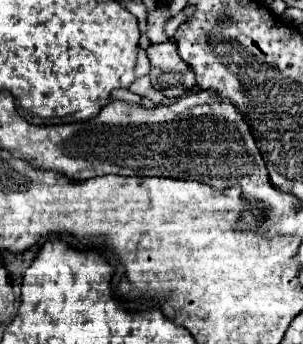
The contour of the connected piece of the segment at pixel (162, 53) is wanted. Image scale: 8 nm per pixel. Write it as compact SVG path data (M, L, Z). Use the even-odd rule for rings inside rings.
M168 40L162 44L150 44L146 52L152 64L148 74L152 88L160 90L170 100L182 98L194 90L196 76L192 68L178 56L174 42Z

